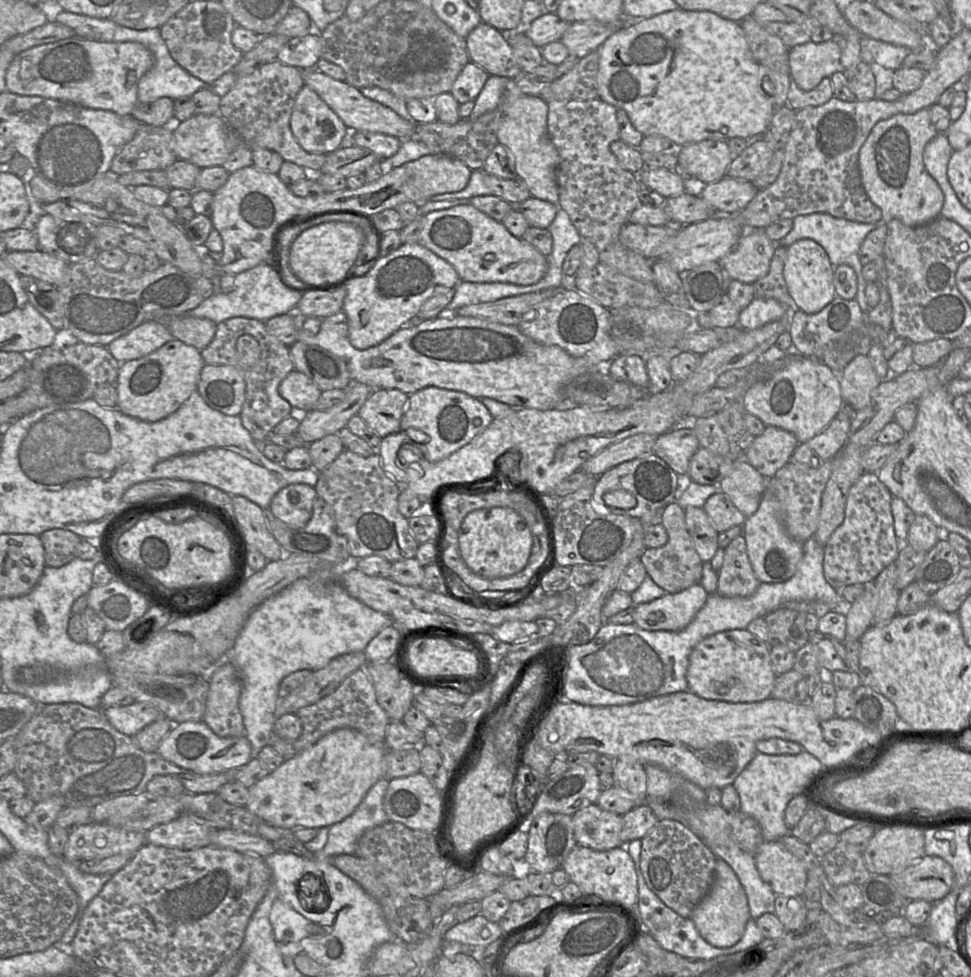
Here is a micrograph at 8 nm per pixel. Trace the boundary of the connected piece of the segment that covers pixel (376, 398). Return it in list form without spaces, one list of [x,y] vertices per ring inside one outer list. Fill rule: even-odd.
[[[373,389],[357,414],[384,438],[399,430],[408,400],[409,395],[399,389]]]

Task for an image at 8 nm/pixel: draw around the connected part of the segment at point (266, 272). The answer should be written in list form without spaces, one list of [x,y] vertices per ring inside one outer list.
[[[261,263],[234,277],[235,283],[231,292],[214,293],[185,315],[207,318],[216,324],[233,317],[246,317],[265,322],[272,317],[289,313],[293,308],[297,308],[297,304],[304,294],[302,291],[286,287],[274,266],[266,263]]]

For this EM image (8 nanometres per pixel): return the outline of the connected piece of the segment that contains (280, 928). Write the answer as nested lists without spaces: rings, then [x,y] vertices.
[[[277,899],[272,906],[270,922],[276,940],[281,942],[300,942],[308,934],[309,921],[280,899]]]

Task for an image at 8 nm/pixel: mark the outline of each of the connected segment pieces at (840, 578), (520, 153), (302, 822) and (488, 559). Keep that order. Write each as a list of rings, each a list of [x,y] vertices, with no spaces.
[[[865,472],[851,486],[844,520],[824,547],[824,577],[839,592],[848,585],[873,581],[886,566],[898,558],[902,543],[894,531],[892,497],[875,472]]]
[[[510,81],[499,107],[501,119],[497,132],[498,142],[514,155],[518,178],[525,181],[531,196],[558,205],[556,168],[560,162],[560,155],[547,129],[548,103],[541,96],[521,93],[513,81]]]
[[[337,729],[297,756],[284,763],[267,777],[249,788],[249,799],[245,807],[253,814],[275,827],[330,827],[354,813],[371,787],[381,778],[386,778],[386,752],[384,743],[371,743],[361,732]]]
[[[506,507],[478,509],[464,518],[458,532],[460,554],[475,574],[488,578],[504,578],[522,571],[528,563],[533,537],[524,520],[516,511]]]

